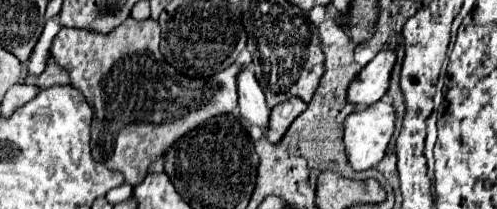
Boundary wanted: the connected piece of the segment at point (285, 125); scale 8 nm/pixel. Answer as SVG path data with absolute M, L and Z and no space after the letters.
M289 99L283 101L281 105L277 105L271 111L271 119L269 119L269 129L267 129L267 139L271 139L273 145L277 145L277 141L281 141L281 135L285 135L285 129L289 129L289 125L295 121L297 115L301 115L305 111L305 103L301 99Z

